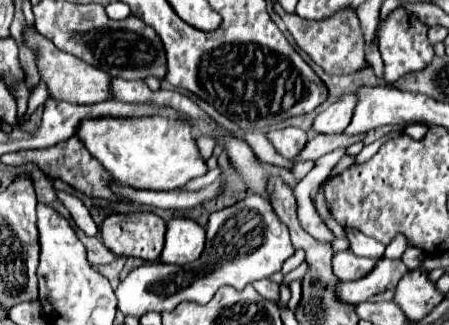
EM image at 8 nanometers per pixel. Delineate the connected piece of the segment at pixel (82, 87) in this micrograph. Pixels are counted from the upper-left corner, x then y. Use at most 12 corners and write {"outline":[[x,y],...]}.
{"outline":[[33,25],[23,41],[53,99],[109,99],[109,75],[59,51]]}

